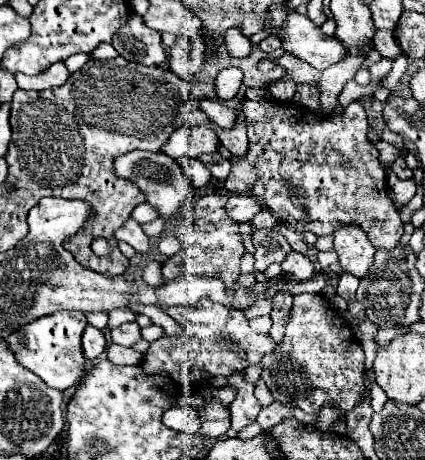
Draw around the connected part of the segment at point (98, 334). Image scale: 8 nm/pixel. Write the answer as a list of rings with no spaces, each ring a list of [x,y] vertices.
[[[89,325],[83,333],[83,353],[85,353],[85,359],[93,361],[97,359],[107,347],[107,341],[105,341],[105,335],[103,331],[95,329],[93,325]]]

